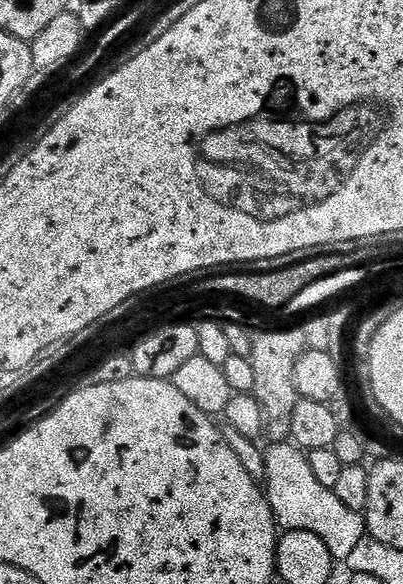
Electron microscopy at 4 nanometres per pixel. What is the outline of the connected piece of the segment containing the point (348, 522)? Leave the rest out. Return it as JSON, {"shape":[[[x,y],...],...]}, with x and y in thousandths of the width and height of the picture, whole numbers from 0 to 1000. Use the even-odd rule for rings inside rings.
{"shape":[[[670,757],[655,767],[655,783],[660,817],[653,830],[690,904],[779,913],[797,920],[836,961],[859,961],[888,928],[911,920],[908,884],[859,868],[829,837],[789,825],[764,777],[730,759]]]}

